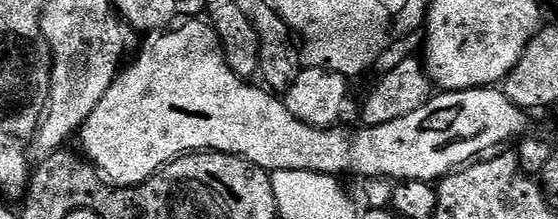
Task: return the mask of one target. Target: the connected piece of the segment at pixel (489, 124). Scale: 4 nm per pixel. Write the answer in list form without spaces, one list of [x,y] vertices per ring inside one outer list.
[[[186,20],[181,24],[175,25],[173,28],[167,29],[165,32],[158,32],[147,38],[150,39],[147,42],[146,40],[143,41],[133,55],[135,57],[134,63],[127,70],[126,67],[119,69],[118,76],[108,88],[108,92],[104,92],[104,100],[100,100],[100,104],[96,104],[92,116],[88,116],[88,120],[83,124],[80,131],[80,139],[82,138],[81,153],[84,155],[86,161],[112,186],[138,186],[140,183],[146,182],[152,175],[158,173],[166,163],[174,161],[175,158],[181,158],[183,154],[192,154],[195,152],[235,154],[236,157],[243,158],[245,162],[251,162],[253,166],[258,166],[261,170],[267,172],[273,172],[275,170],[307,170],[308,172],[316,172],[317,174],[332,174],[335,176],[359,174],[362,180],[383,178],[387,180],[420,181],[434,184],[445,178],[446,175],[453,174],[455,170],[481,159],[483,156],[489,155],[499,148],[505,147],[502,146],[505,142],[510,142],[513,138],[514,142],[521,139],[527,133],[527,111],[521,110],[516,104],[512,104],[512,100],[508,100],[508,96],[501,89],[487,88],[485,86],[481,86],[475,90],[447,90],[445,92],[435,93],[434,97],[428,100],[428,104],[424,104],[424,108],[416,108],[416,112],[411,112],[408,116],[400,116],[400,120],[392,120],[388,124],[362,126],[358,128],[358,131],[309,126],[300,121],[296,116],[292,116],[292,112],[288,112],[285,101],[277,93],[271,92],[261,85],[258,85],[259,87],[250,86],[254,84],[251,84],[247,79],[238,78],[234,75],[232,68],[228,68],[226,57],[222,55],[222,44],[218,41],[216,32],[209,21]]]

